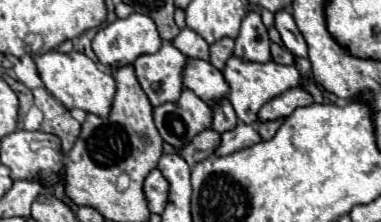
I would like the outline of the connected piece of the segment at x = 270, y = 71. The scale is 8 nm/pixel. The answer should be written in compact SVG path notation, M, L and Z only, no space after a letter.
M231 55L225 63L225 69L223 69L223 77L229 85L229 93L227 93L227 99L231 101L237 117L245 123L255 123L257 121L257 113L261 109L263 103L267 103L269 99L281 95L285 89L291 89L297 85L299 81L299 71L295 67L291 67L291 71L287 73L289 69L287 67L281 67L281 65L275 65L275 63L265 63L265 65L257 65L255 61L243 61L235 55Z

